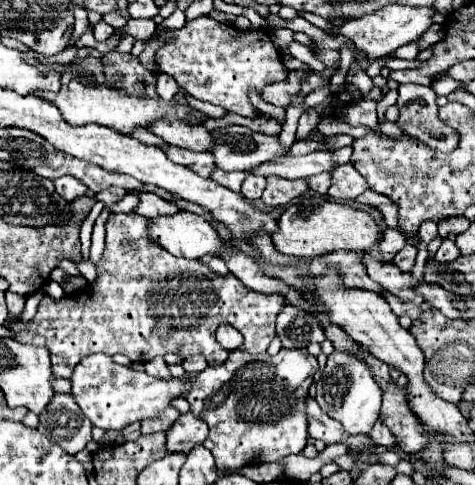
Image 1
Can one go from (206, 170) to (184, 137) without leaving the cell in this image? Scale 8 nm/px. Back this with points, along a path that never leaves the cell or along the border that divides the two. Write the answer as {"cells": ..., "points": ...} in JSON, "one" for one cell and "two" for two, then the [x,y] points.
{"cells":"two","points":[[167,145],[178,146],[178,148],[185,148],[188,150],[193,150],[194,152],[201,153],[205,151],[211,151]]}

